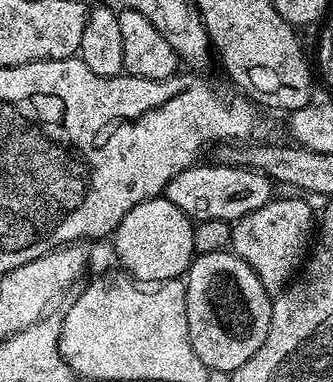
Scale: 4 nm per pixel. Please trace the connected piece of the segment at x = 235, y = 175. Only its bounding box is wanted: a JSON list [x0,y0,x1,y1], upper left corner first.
[164,163,275,223]

